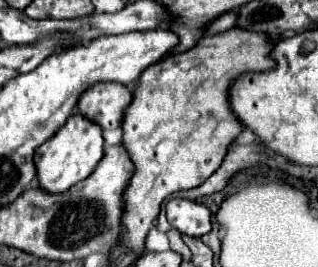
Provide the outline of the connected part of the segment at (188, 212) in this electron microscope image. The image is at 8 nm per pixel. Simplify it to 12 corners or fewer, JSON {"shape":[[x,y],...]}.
{"shape":[[170,199],[172,227],[190,237],[212,229],[210,209],[190,199]]}

